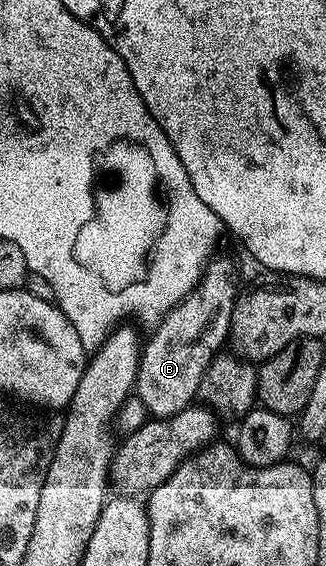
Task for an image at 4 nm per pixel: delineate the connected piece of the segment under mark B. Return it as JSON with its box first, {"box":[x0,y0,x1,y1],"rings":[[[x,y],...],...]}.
{"box":[135,256,238,418],"rings":[[[217,256],[206,262],[196,288],[156,323],[157,331],[147,338],[141,352],[135,387],[136,397],[143,400],[153,418],[170,418],[194,405],[203,372],[224,347],[225,337],[230,337],[229,325],[238,297],[237,270],[232,260]]]}

